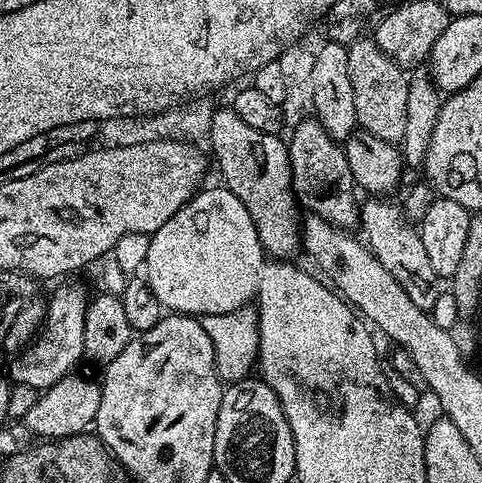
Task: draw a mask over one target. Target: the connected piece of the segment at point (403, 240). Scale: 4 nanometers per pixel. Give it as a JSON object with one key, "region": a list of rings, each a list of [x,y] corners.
{"region":[[[377,195],[365,200],[360,202],[359,229],[360,232],[365,232],[364,240],[368,249],[379,259],[379,263],[383,263],[383,267],[387,267],[387,271],[391,271],[391,275],[395,275],[395,283],[399,283],[399,287],[407,291],[415,307],[431,311],[435,307],[435,299],[439,299],[439,295],[443,292],[443,285],[437,273],[431,268],[420,232],[409,223],[400,204],[392,205],[389,199],[382,199]]]}

